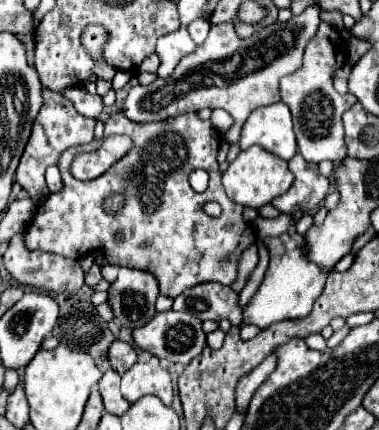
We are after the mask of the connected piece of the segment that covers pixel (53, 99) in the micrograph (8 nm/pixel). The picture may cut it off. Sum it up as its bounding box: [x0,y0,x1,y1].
[16,88,94,204]

